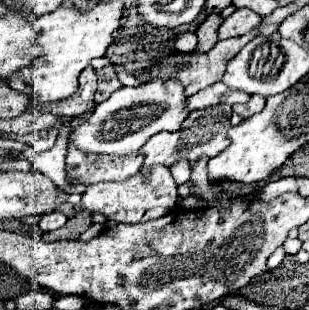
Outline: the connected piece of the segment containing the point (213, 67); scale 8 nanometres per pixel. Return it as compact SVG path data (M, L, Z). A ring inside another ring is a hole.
M253 28L253 30L249 30L249 32L243 34L243 36L217 42L215 48L209 50L209 52L205 52L205 54L173 54L173 56L167 56L159 66L153 68L153 72L151 72L149 76L135 78L135 76L131 76L131 74L123 74L121 84L123 84L123 86L135 86L135 84L143 84L145 80L151 80L151 78L157 78L157 76L161 76L163 80L177 78L177 80L181 80L181 84L185 84L185 94L187 94L187 96L193 96L193 94L197 94L199 90L203 90L203 88L207 88L207 86L219 82L219 80L223 78L223 74L225 74L225 68L227 68L229 60L233 60L233 58L237 56L237 52L239 52L249 40L253 40L257 34L259 34L259 30Z

